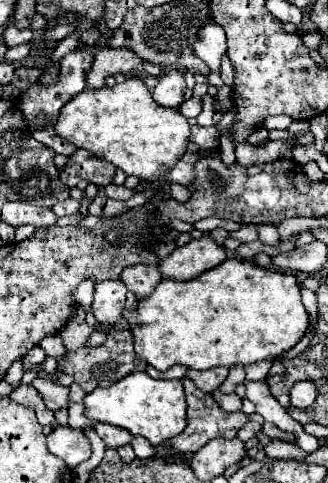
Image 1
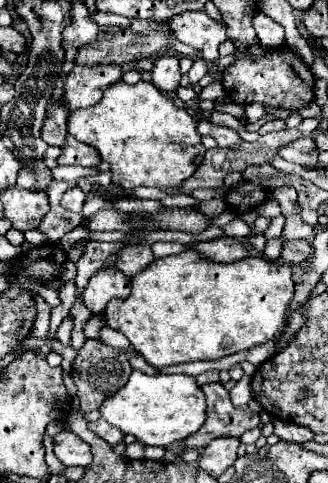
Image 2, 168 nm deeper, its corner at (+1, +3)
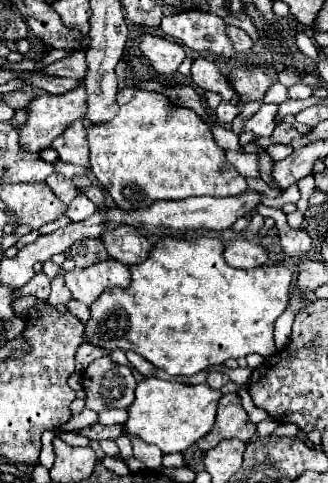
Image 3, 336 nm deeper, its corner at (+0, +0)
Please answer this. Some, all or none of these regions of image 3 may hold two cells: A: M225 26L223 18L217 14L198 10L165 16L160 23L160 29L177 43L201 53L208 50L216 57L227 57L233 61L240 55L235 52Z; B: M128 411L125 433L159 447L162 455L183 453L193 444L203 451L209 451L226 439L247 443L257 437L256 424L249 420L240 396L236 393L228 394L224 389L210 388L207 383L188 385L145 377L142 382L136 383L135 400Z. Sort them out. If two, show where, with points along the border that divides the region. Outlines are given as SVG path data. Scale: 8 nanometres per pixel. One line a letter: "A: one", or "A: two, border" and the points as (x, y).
A: one
B: two, border (226, 394), (218, 400), (215, 421), (211, 429), (196, 443)

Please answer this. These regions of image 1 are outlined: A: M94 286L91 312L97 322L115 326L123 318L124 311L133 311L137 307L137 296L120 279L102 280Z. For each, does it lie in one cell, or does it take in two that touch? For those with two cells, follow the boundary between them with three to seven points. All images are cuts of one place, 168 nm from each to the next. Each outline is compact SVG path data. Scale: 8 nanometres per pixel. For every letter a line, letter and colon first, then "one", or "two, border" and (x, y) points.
A: one

